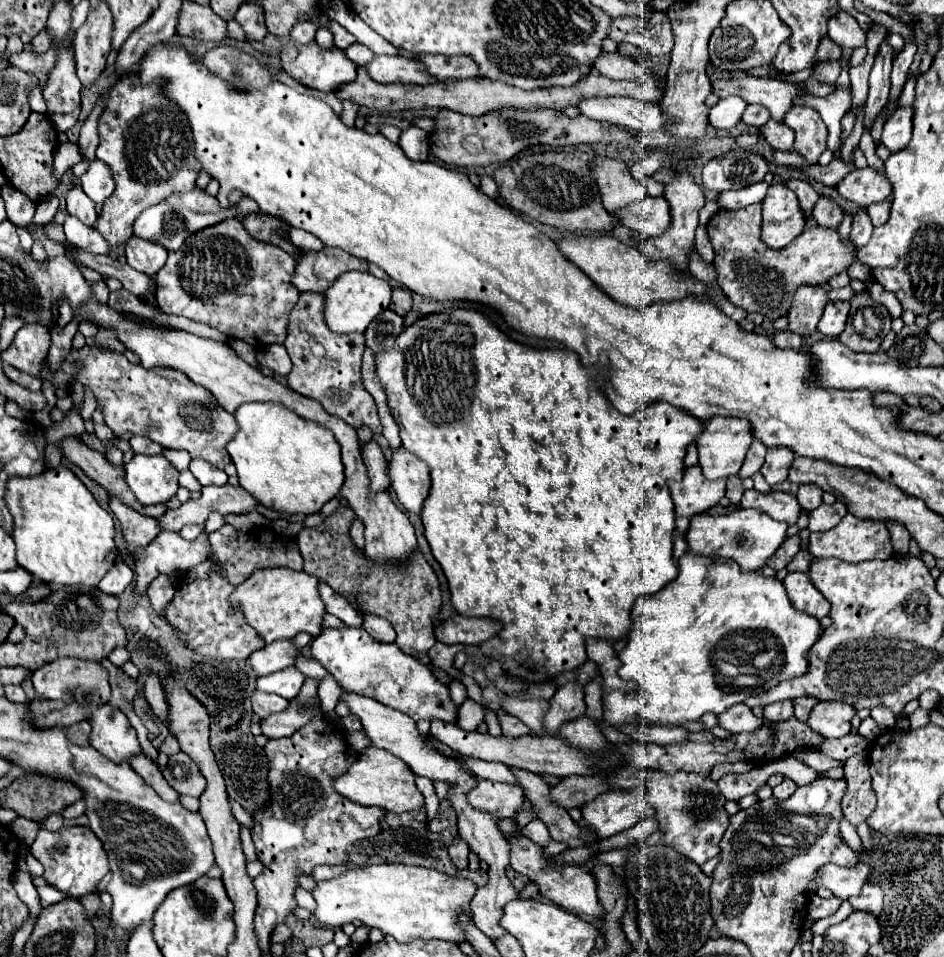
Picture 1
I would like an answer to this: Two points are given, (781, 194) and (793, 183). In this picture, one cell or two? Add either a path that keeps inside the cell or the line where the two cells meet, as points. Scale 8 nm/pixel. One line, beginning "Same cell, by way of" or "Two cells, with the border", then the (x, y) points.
Two cells, with the border (786, 184), (790, 190), (796, 193), (798, 200), (800, 200), (800, 206), (803, 207), (808, 215), (808, 219), (811, 221)

